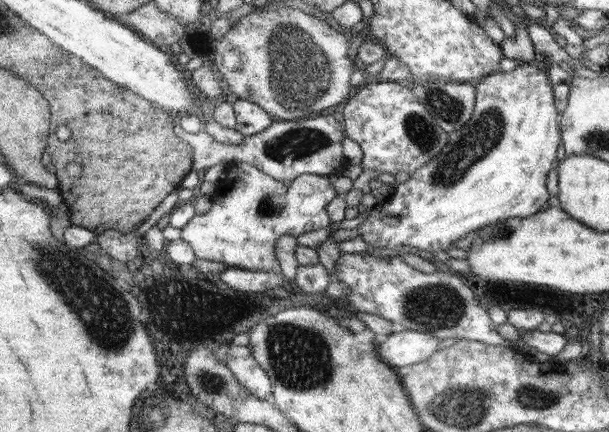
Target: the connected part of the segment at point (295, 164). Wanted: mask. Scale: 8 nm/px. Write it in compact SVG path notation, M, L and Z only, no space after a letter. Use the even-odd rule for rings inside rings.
M316 114L313 118L294 121L275 120L269 129L257 135L249 135L241 145L227 145L219 143L204 128L198 133L187 133L177 124L177 136L193 146L195 150L194 170L207 170L219 163L227 161L234 164L245 161L256 165L261 171L267 173L283 184L291 184L297 177L306 174L342 175L347 169L348 161L343 154L343 141L347 139L345 125L337 121L333 115Z

